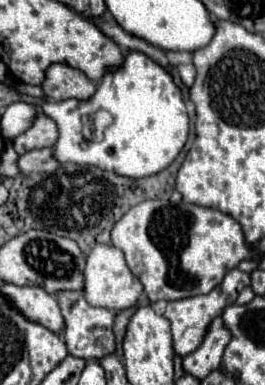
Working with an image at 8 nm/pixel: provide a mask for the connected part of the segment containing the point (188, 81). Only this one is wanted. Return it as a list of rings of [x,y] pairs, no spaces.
[[[188,63],[188,65],[180,65],[180,67],[178,67],[178,73],[180,73],[182,83],[184,83],[186,87],[192,87],[194,77],[196,77],[196,69],[194,69],[194,65],[192,65],[192,63]]]

